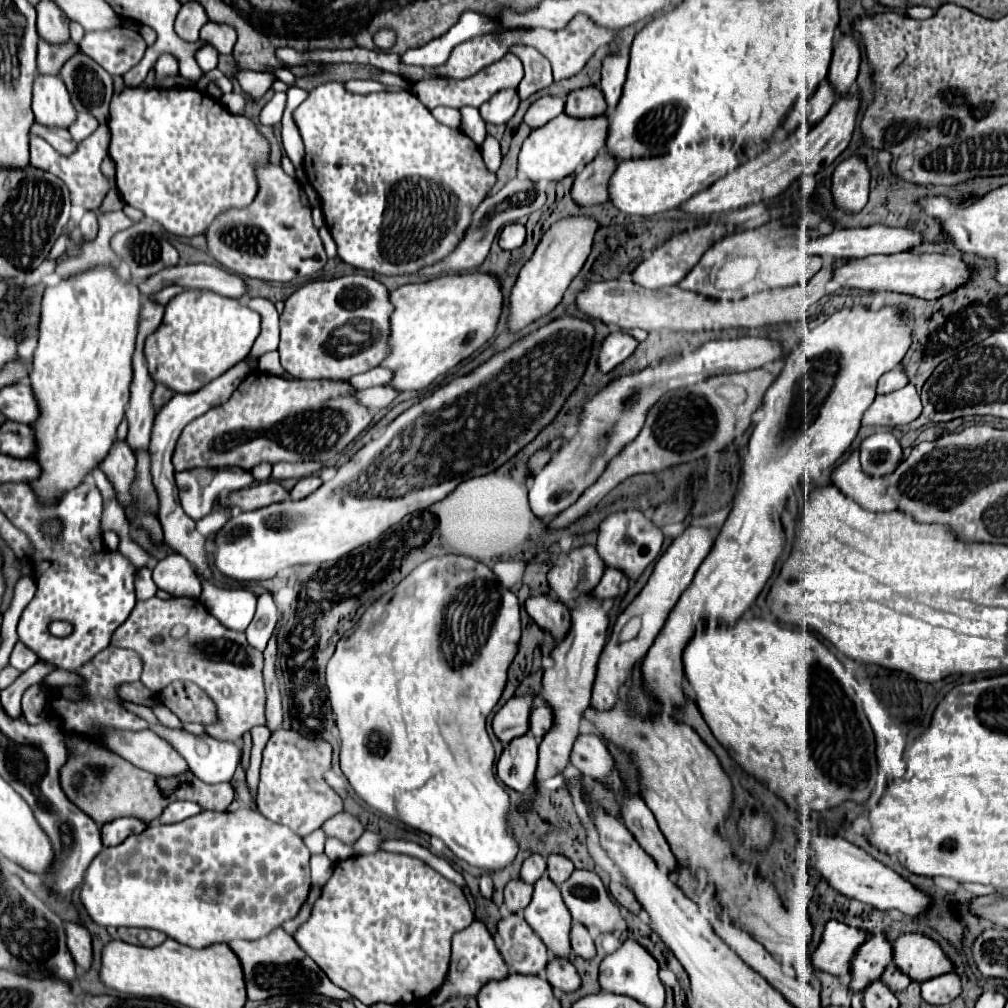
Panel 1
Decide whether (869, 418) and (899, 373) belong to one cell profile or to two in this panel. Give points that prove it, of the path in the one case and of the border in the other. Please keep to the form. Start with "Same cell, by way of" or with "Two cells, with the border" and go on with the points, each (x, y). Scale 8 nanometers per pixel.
Two cells, with the border (876, 394), (886, 395), (887, 393), (898, 391), (899, 389), (906, 387), (910, 382)

